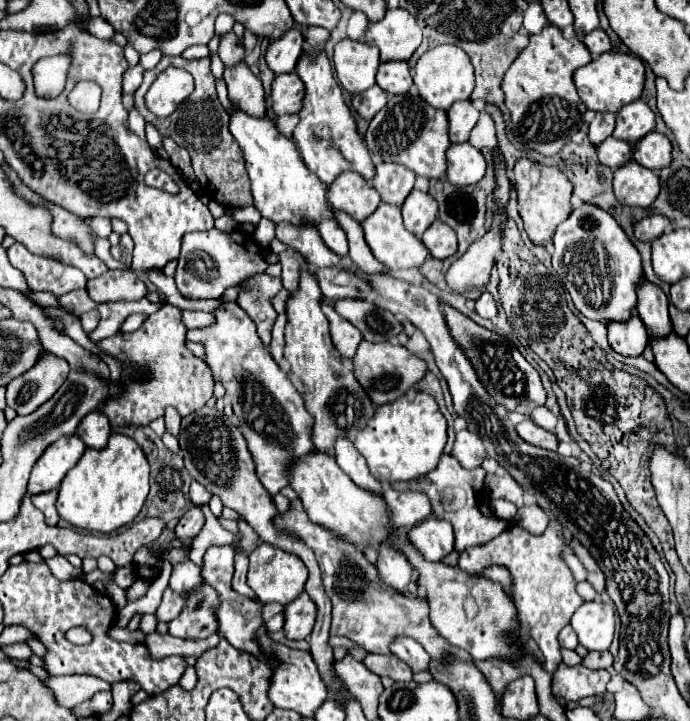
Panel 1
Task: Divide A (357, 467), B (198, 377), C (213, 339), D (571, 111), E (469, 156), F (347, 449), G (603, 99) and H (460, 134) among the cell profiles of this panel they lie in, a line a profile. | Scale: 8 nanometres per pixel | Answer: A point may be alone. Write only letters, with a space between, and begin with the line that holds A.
A F
B
C
D
E
G
H

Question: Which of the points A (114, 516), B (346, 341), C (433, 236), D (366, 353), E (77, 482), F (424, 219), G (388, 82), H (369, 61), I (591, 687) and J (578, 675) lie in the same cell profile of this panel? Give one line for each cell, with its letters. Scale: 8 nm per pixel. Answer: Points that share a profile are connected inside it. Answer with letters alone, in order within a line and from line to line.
A E
B
C
D
F
G
H
I J

